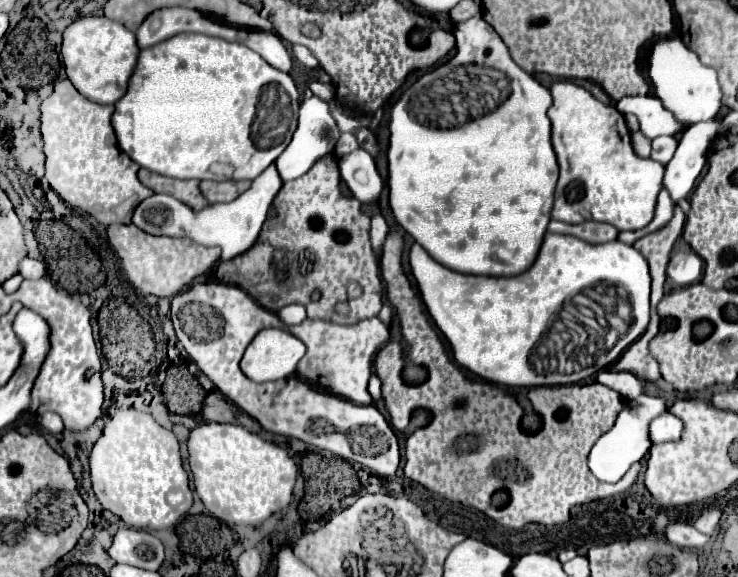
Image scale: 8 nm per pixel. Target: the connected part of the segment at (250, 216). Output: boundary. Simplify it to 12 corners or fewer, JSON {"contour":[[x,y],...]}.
{"contour":[[268,166],[228,204],[192,210],[154,194],[132,224],[154,236],[248,252],[282,180]]}

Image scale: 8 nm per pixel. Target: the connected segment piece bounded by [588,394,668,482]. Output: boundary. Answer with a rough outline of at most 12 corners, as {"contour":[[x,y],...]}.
{"contour":[[642,394],[590,452],[600,482],[618,482],[650,450],[665,401]]}

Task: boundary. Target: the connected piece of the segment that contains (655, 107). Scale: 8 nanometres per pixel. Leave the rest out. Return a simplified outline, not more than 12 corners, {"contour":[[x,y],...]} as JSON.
{"contour":[[626,96],[616,104],[634,114],[650,140],[676,136],[674,114],[656,96]]}

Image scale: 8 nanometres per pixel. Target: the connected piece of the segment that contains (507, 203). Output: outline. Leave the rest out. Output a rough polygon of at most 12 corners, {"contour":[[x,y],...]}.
{"contour":[[482,18],[390,110],[390,206],[442,266],[534,264],[546,90]]}

